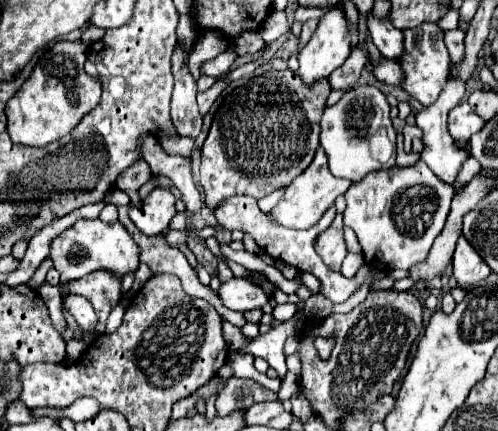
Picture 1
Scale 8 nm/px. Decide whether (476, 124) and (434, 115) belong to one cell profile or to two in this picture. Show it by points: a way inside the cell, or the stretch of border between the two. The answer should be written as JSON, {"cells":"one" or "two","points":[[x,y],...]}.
{"cells":"two","points":[[455,139],[449,134],[448,115],[451,111],[451,108],[454,108],[455,106],[457,106],[457,104],[460,104],[461,102]]}

